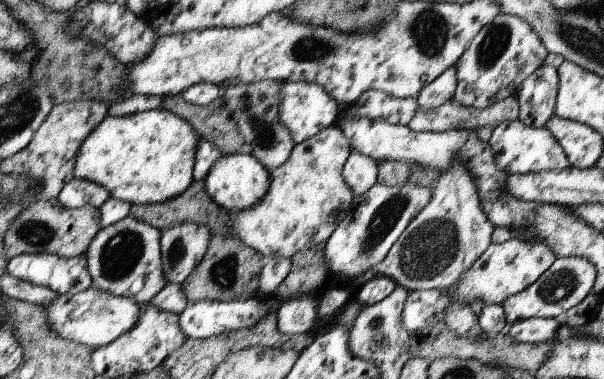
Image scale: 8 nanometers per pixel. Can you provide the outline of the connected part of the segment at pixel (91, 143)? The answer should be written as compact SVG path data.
M150 109L132 116L108 115L82 142L74 175L100 184L112 198L132 205L168 202L184 194L194 182L198 139L189 122L168 110Z

